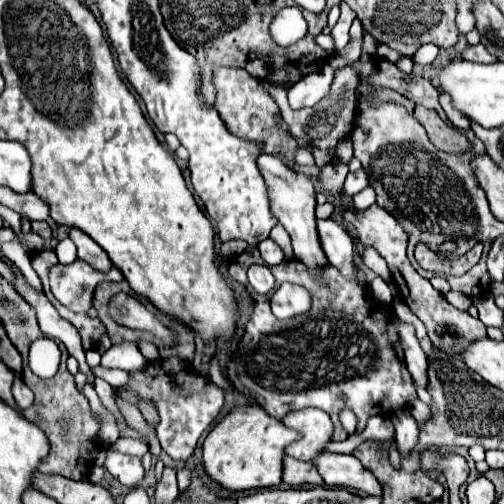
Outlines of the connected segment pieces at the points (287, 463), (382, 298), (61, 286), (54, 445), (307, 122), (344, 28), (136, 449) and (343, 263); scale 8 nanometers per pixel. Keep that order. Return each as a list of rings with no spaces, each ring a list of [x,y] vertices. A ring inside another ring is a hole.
[[[284,457],[284,469],[282,469],[282,481],[290,487],[300,485],[322,485],[322,477],[318,475],[314,463],[298,461],[294,457]]]
[[[374,277],[374,279],[368,283],[368,287],[370,287],[370,293],[374,295],[374,299],[378,299],[382,305],[390,307],[390,303],[392,303],[392,295],[390,295],[390,287],[386,285],[384,279]]]
[[[82,259],[70,265],[54,265],[50,269],[50,287],[54,297],[74,313],[88,313],[94,307],[94,291],[102,281],[124,281],[120,269],[112,267],[108,273],[92,269]]]
[[[63,344],[58,345],[61,350],[61,362],[56,375],[51,379],[40,379],[40,377],[32,375],[30,369],[24,365],[22,379],[34,391],[36,399],[34,399],[32,407],[22,411],[22,415],[30,423],[40,427],[46,433],[48,443],[50,443],[50,453],[38,465],[38,469],[42,473],[58,473],[68,479],[88,481],[88,473],[92,469],[92,451],[96,447],[100,447],[98,435],[100,435],[102,421],[92,413],[88,400],[78,391],[74,377],[68,373],[68,369],[65,369],[69,353]],[[62,423],[66,423],[66,427],[68,427],[66,433],[62,433]]]
[[[346,65],[342,69],[336,69],[330,95],[326,99],[322,99],[318,105],[310,107],[310,109],[294,111],[294,109],[290,109],[288,106],[287,90],[280,89],[280,87],[276,87],[276,85],[272,85],[272,83],[268,83],[264,79],[264,87],[274,95],[274,101],[280,107],[282,117],[284,117],[284,121],[290,127],[290,135],[298,141],[298,145],[300,147],[316,147],[316,149],[322,149],[322,151],[332,149],[338,143],[338,139],[346,137],[352,131],[354,99],[356,99],[358,83],[360,83],[360,79],[358,79],[358,73],[352,69],[352,65]]]
[[[340,3],[340,9],[342,9],[342,15],[338,19],[338,23],[334,25],[332,29],[332,39],[334,39],[334,45],[336,45],[336,51],[342,51],[346,47],[346,43],[350,41],[350,25],[352,21],[356,19],[356,13],[352,13],[352,9],[348,9],[348,5]]]
[[[120,437],[120,441],[116,443],[116,449],[120,449],[122,453],[128,455],[136,455],[136,457],[144,457],[148,453],[148,443],[144,439],[136,439],[136,437]]]
[[[318,219],[318,235],[328,263],[334,265],[348,281],[356,281],[358,271],[354,263],[354,241],[346,229],[336,221]]]

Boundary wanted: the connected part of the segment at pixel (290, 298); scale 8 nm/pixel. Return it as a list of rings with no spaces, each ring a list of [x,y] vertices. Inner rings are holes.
[[[283,283],[272,295],[272,313],[278,319],[292,319],[308,313],[310,293],[294,283]]]

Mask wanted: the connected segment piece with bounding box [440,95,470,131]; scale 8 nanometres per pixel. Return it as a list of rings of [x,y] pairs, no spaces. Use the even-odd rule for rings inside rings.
[[[440,95],[440,103],[442,103],[444,111],[446,111],[446,117],[452,121],[452,125],[454,125],[456,129],[464,129],[464,131],[468,131],[468,129],[470,129],[470,121],[468,121],[468,119],[464,119],[464,115],[456,113],[456,109],[452,109],[452,105],[450,105],[448,97]]]

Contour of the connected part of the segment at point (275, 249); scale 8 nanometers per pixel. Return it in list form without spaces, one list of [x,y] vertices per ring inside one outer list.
[[[264,239],[264,241],[260,241],[258,249],[260,249],[260,255],[262,255],[262,259],[264,259],[266,265],[278,265],[280,261],[284,261],[284,253],[282,253],[282,249],[280,249],[272,239]]]

